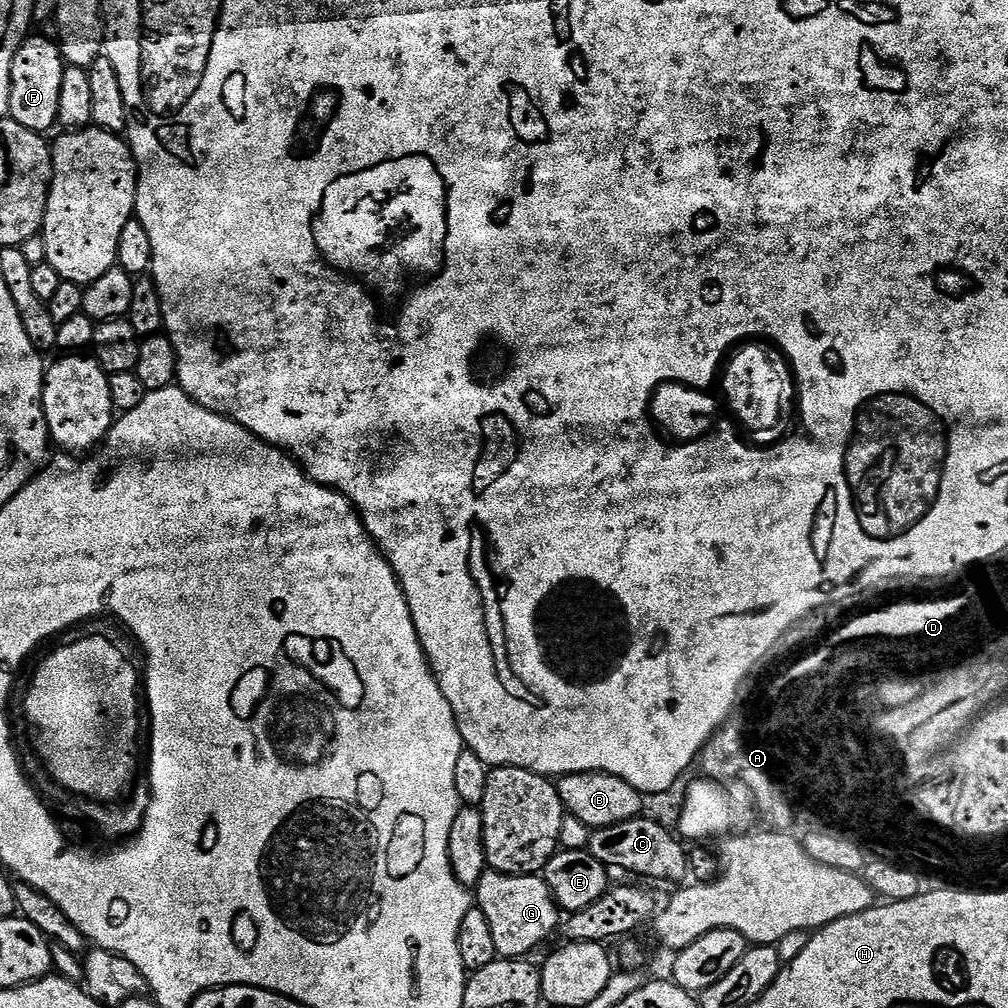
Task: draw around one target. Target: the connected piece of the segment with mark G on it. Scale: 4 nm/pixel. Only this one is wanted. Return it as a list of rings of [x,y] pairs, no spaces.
[[[485,871],[482,879],[477,882],[474,889],[474,900],[486,914],[490,922],[490,930],[494,937],[497,957],[500,958],[524,958],[532,952],[552,931],[559,929],[562,924],[561,909],[556,907],[556,899],[546,886],[543,875],[535,876],[507,876],[501,872]]]

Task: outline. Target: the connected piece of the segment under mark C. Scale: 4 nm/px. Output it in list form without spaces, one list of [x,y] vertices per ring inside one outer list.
[[[641,814],[614,826],[595,829],[588,837],[586,848],[609,870],[621,868],[624,872],[633,872],[636,878],[649,876],[652,880],[673,880],[676,886],[684,886],[689,883],[688,852],[683,848],[685,845],[671,834],[667,827]]]

